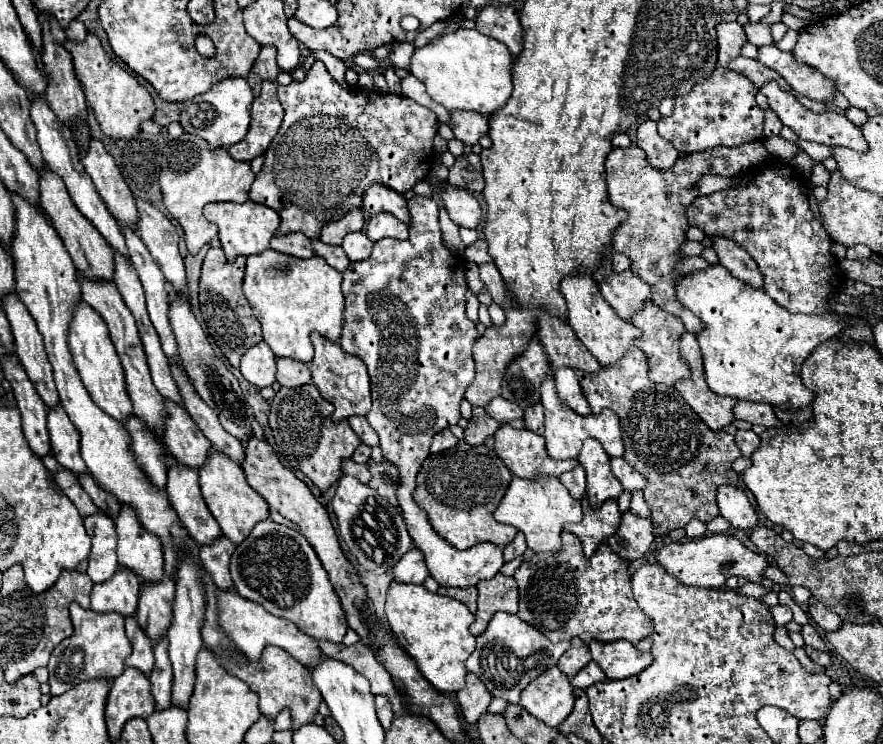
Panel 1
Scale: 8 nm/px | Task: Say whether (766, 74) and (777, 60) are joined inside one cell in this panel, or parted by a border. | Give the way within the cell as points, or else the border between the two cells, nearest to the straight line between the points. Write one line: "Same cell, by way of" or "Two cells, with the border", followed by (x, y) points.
Two cells, with the border (758, 59), (764, 66), (778, 72), (788, 82), (792, 92)

